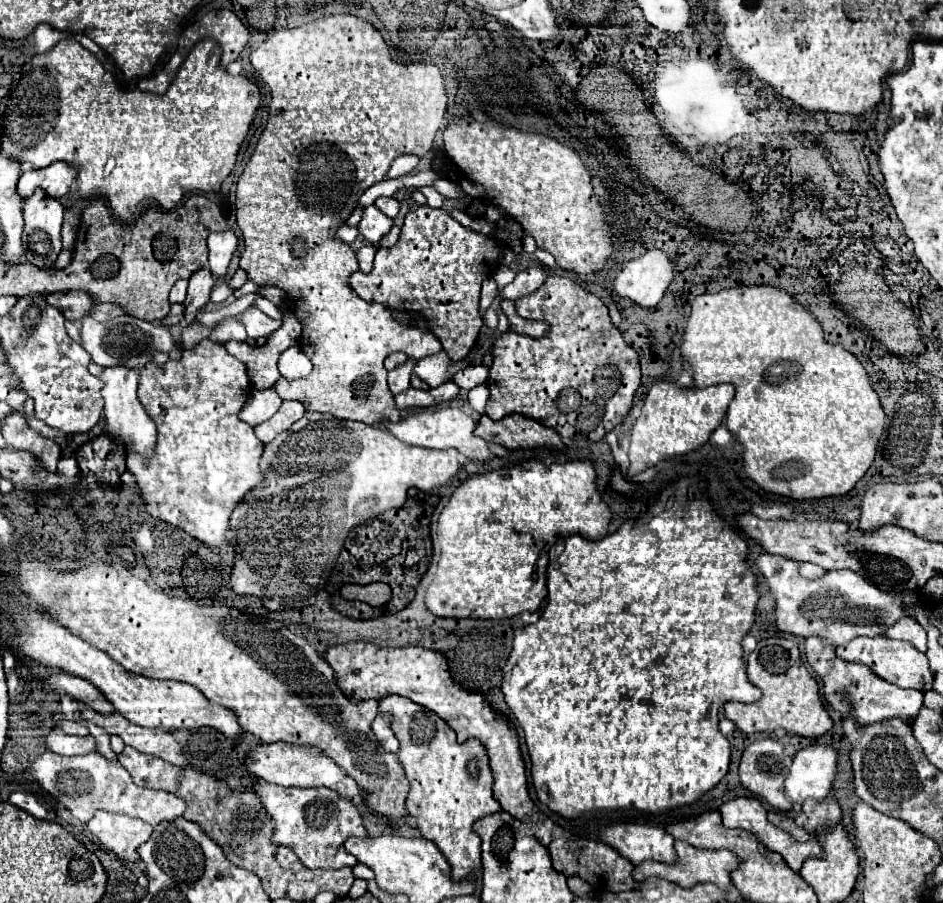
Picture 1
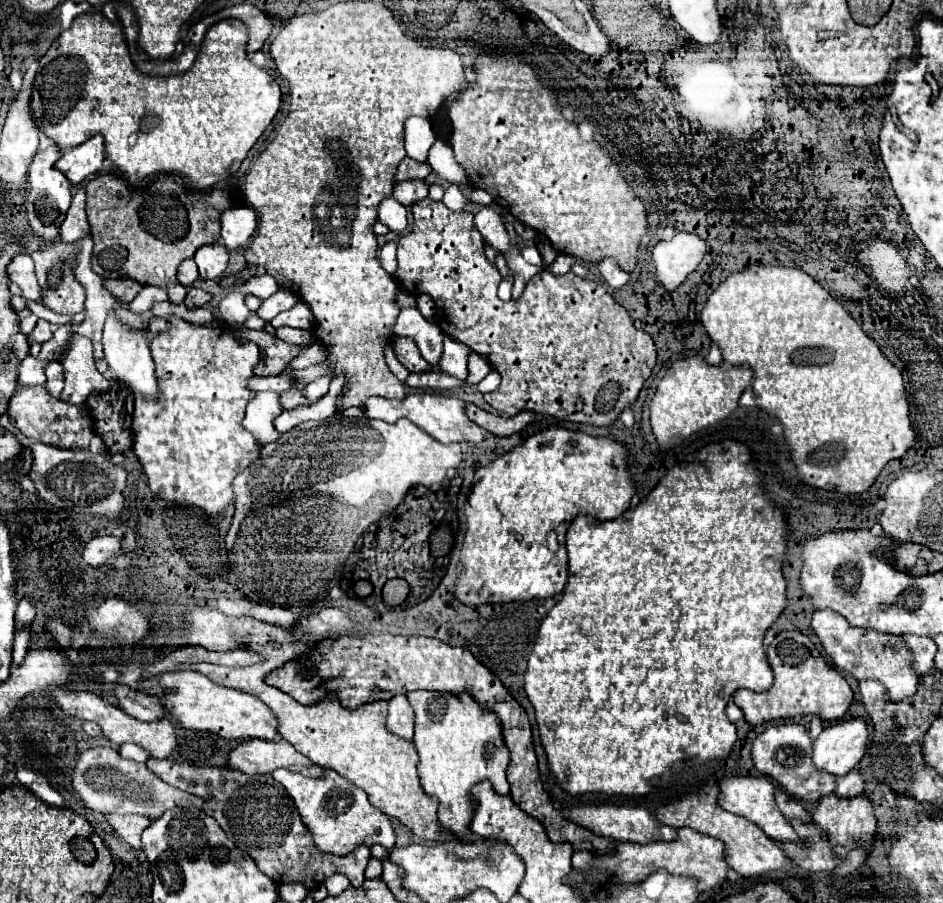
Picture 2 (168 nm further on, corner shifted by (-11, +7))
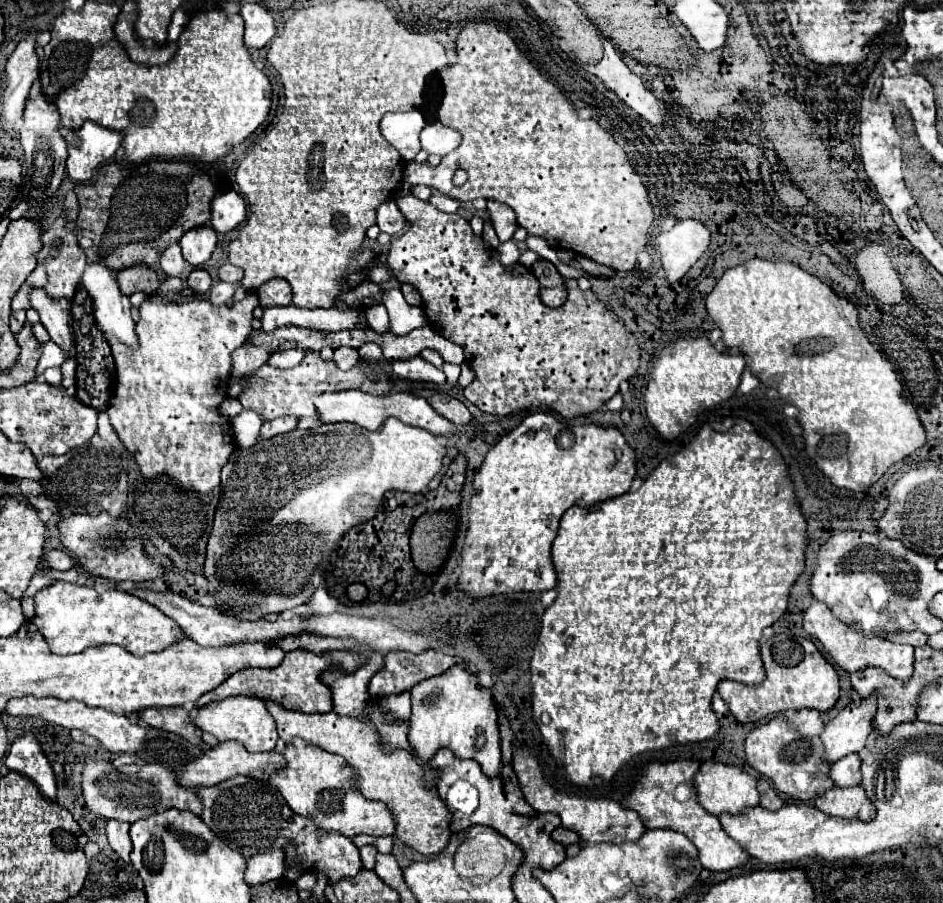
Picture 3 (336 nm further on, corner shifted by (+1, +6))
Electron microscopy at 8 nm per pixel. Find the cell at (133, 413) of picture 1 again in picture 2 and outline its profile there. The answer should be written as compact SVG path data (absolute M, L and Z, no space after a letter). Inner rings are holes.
M111 312L105 320L105 332L103 332L103 348L105 348L105 360L109 364L111 378L119 384L131 386L135 392L141 394L157 394L157 380L155 380L155 364L149 352L149 340L147 332L143 328L127 328L127 324L121 322L121 318Z

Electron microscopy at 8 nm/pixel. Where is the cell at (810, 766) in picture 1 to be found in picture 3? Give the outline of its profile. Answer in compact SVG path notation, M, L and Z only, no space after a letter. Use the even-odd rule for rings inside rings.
M875 697L861 699L861 703L851 703L825 725L819 739L825 747L827 763L833 765L845 755L859 753L865 747L867 735L873 731L871 719L875 711L877 711Z

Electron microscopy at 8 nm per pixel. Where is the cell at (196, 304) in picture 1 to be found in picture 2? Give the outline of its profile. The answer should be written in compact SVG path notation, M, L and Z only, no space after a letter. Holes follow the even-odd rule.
M207 244L207 246L201 246L195 252L193 260L199 266L199 276L201 278L213 278L215 280L225 272L229 252L223 244Z

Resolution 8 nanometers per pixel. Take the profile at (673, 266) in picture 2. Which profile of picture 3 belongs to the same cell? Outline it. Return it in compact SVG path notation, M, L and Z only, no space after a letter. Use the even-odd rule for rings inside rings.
M679 221L673 229L657 235L655 247L659 251L661 267L665 269L665 279L669 283L679 281L703 255L709 245L709 229L695 221Z

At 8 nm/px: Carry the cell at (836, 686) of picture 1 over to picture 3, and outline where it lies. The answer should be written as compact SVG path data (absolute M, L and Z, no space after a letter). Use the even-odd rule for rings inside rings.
M813 603L805 613L803 613L803 629L807 635L815 637L823 649L829 653L829 657L847 673L855 673L859 669L865 667L879 667L885 673L889 673L891 677L899 679L899 681L907 681L913 673L913 647L911 645L901 645L901 643L893 643L889 639L881 639L881 637L863 637L861 633L853 631L849 625L845 625L843 621L839 621L831 609L823 603Z

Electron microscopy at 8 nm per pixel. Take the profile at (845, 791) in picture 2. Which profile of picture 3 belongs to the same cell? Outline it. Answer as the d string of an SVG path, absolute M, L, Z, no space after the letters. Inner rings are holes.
M847 755L829 769L829 777L837 787L855 787L861 783L861 761L857 755Z

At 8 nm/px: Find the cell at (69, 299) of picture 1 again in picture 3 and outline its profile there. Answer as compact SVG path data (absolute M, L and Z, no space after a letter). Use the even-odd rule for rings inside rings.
M135 265L131 269L123 269L117 273L117 283L119 283L119 289L121 293L125 295L133 295L137 291L143 291L143 293L153 293L159 285L159 277L157 277L157 271L155 269L149 269L145 265Z

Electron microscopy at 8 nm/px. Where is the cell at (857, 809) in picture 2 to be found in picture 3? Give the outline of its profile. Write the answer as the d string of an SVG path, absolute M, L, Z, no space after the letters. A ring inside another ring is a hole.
M861 785L847 787L847 789L835 787L835 789L827 791L823 797L815 797L815 807L833 817L859 819L859 821L871 821L873 813L875 813L875 809Z

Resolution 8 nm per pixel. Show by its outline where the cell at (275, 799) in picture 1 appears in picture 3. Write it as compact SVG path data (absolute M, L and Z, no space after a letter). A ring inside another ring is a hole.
M301 739L285 745L283 757L287 759L287 767L273 773L269 783L279 789L287 805L301 817L311 817L313 823L325 833L341 833L345 837L355 837L359 833L383 837L393 835L395 821L389 809L379 801L365 799L351 781L351 769L343 763L341 757L325 753L315 745L309 745Z

